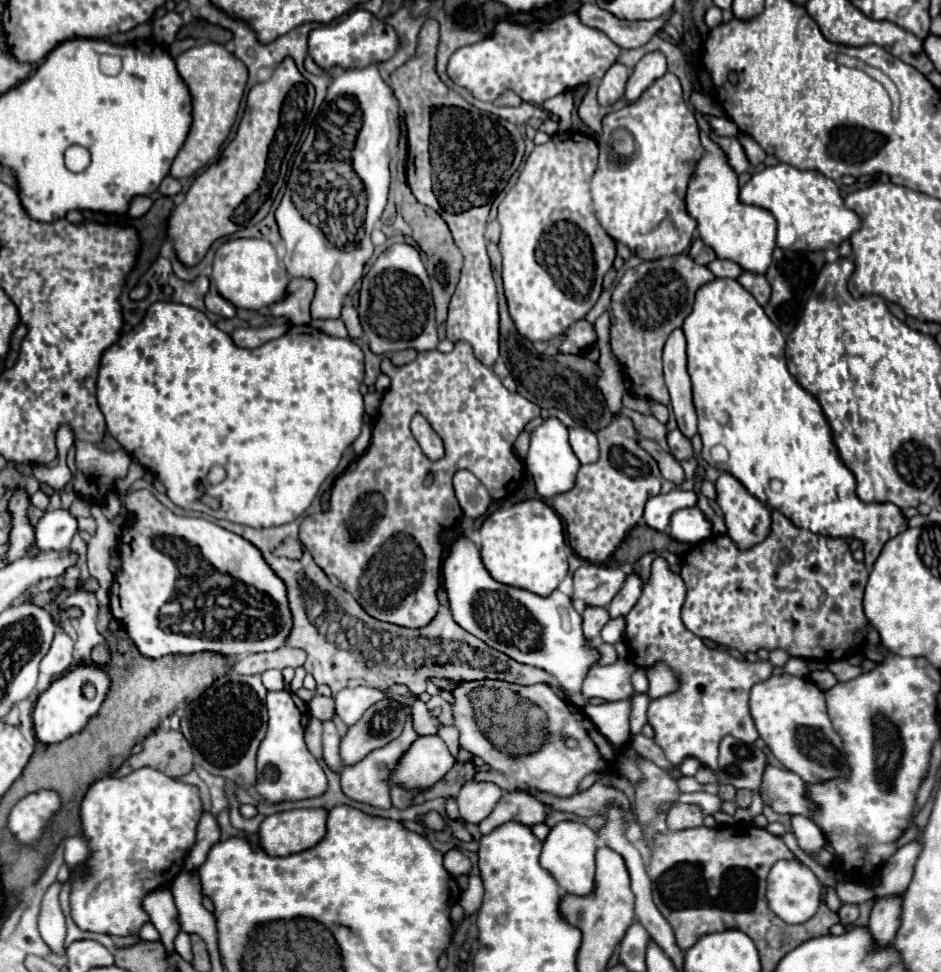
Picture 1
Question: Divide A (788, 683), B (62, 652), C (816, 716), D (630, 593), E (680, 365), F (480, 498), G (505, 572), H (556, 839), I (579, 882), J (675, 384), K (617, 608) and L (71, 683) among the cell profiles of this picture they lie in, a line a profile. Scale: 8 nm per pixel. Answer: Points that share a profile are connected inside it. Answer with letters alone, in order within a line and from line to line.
A C
B
D K
E J
F
G
H I
L

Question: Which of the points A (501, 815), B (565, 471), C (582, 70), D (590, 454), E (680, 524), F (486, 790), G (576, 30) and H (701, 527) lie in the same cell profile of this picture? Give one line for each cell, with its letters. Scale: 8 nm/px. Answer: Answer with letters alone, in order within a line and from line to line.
A
B
C G
D
E H
F

